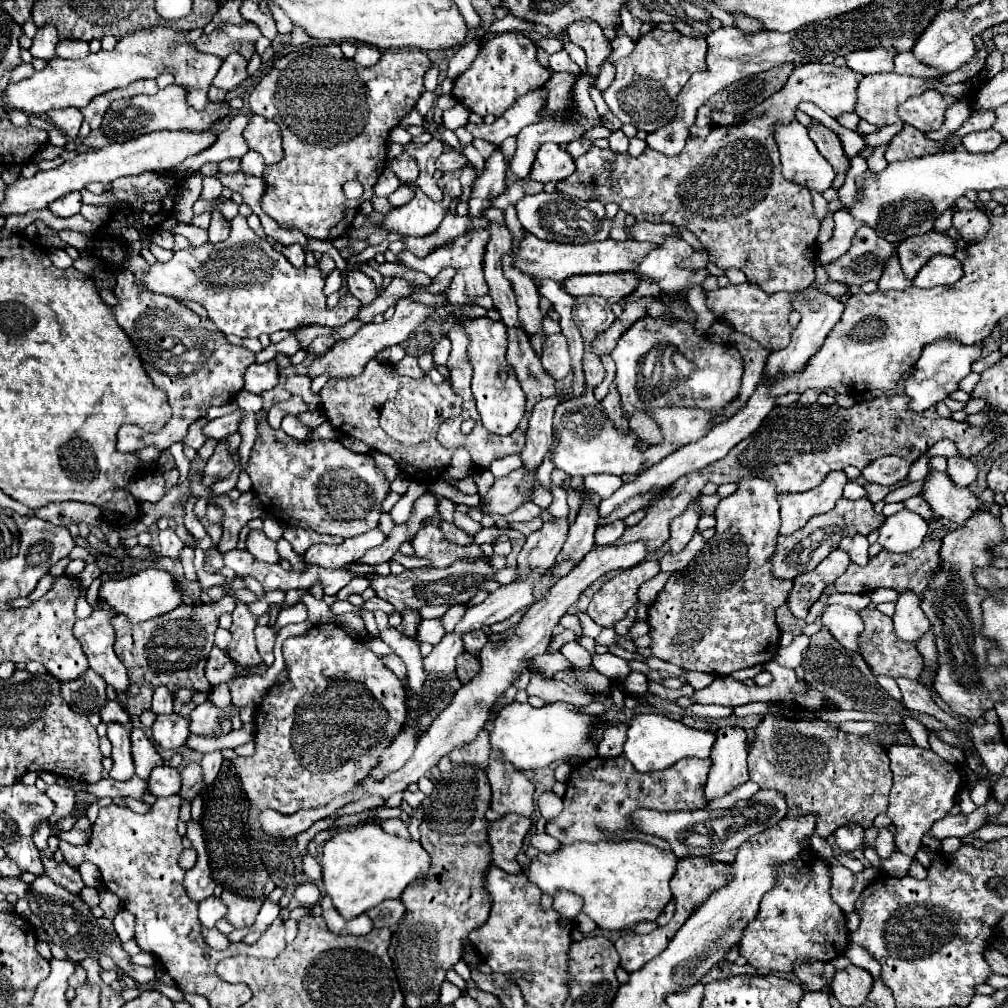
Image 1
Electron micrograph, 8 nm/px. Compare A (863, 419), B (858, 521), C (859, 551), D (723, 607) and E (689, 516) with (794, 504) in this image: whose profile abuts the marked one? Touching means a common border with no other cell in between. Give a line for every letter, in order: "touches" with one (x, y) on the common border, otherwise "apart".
A: touches (812, 488)
B: touches (812, 517)
C: apart
D: touches (779, 513)
E: apart

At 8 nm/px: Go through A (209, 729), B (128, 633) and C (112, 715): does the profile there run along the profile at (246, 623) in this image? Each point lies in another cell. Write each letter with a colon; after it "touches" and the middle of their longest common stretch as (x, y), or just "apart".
A: apart
B: touches (234, 602)
C: apart

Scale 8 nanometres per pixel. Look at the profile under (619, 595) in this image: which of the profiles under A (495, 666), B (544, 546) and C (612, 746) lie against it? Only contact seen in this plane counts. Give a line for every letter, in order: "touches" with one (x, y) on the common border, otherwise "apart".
A: touches (630, 567)
B: apart
C: apart

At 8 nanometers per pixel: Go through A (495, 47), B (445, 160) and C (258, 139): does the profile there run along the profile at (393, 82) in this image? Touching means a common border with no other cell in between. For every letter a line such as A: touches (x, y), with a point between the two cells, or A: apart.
A: apart
B: apart
C: touches (280, 135)

